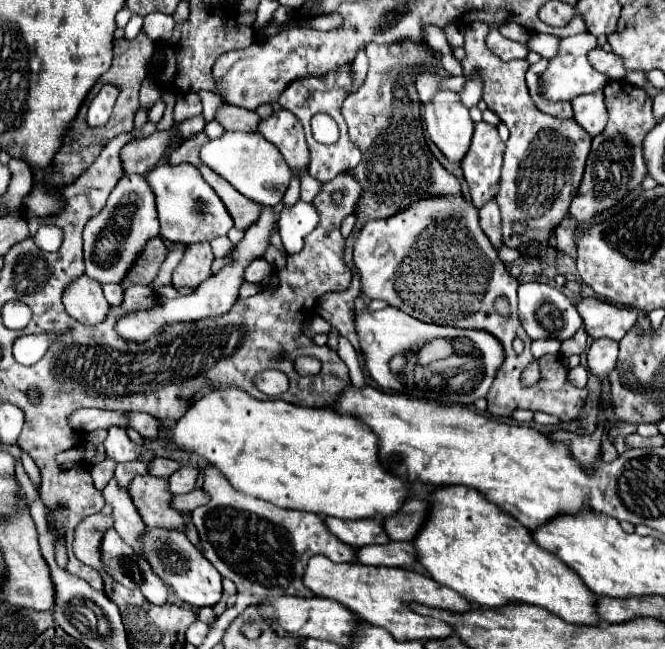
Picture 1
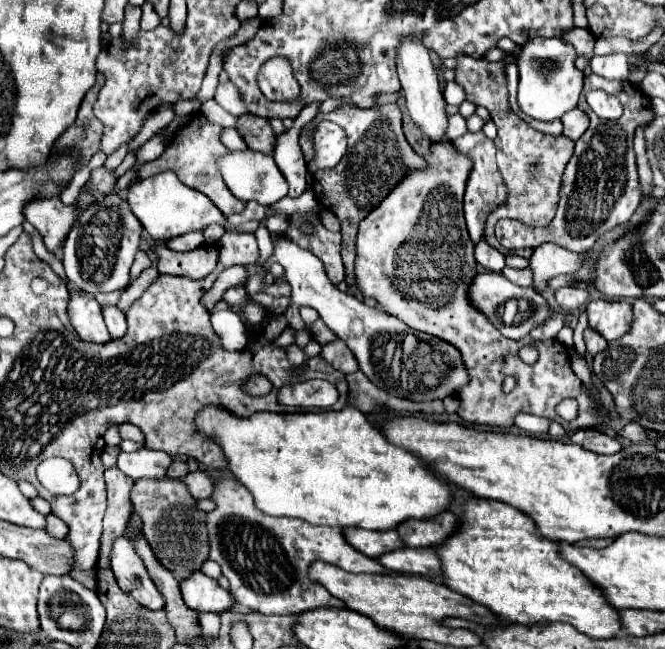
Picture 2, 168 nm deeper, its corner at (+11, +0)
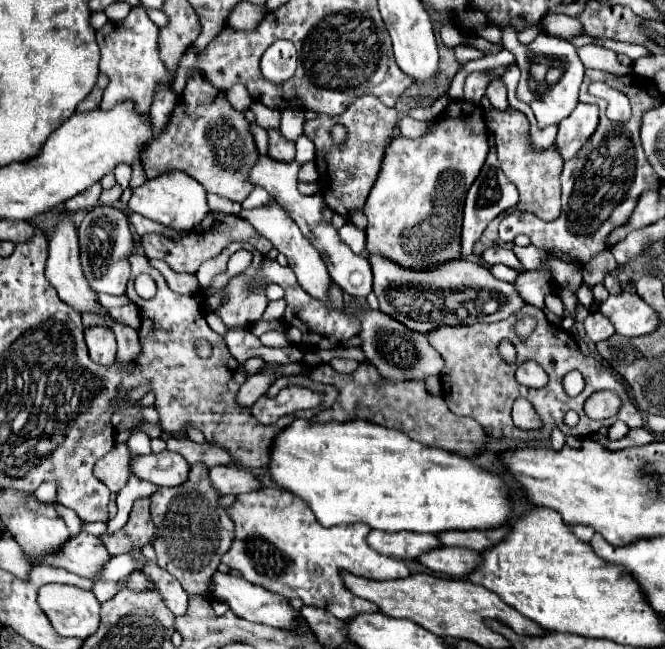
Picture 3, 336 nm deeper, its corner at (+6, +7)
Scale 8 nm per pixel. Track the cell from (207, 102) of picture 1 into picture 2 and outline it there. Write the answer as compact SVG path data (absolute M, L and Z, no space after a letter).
M214 99L204 101L202 107L200 107L200 111L202 111L204 117L206 117L208 121L212 121L212 123L218 123L218 125L222 125L222 127L236 127L236 117L230 115L228 111L224 111Z

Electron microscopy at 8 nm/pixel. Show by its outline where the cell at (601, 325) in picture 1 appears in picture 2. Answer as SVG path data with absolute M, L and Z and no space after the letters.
M590 301L588 307L590 327L596 329L606 341L620 339L632 327L632 305L628 301Z

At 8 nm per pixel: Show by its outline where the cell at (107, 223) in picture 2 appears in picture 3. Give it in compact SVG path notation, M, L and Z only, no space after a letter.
M95 206L91 208L81 226L79 226L79 248L81 248L81 266L85 272L85 278L89 280L89 286L95 292L105 294L125 294L129 276L131 276L131 264L129 256L135 250L133 230L129 228L129 216L121 208L113 206Z

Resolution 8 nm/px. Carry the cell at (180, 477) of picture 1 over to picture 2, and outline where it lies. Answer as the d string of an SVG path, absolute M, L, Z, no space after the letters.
M194 471L194 473L188 473L184 477L190 493L196 497L196 499L206 499L212 495L212 487L214 487L214 479L208 477L204 471Z

